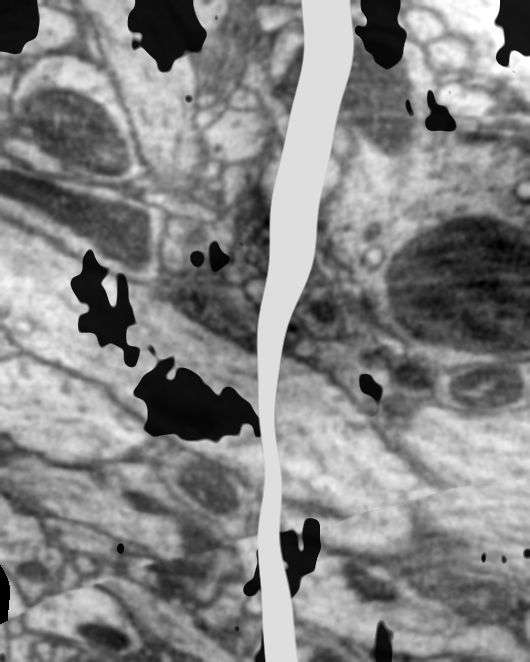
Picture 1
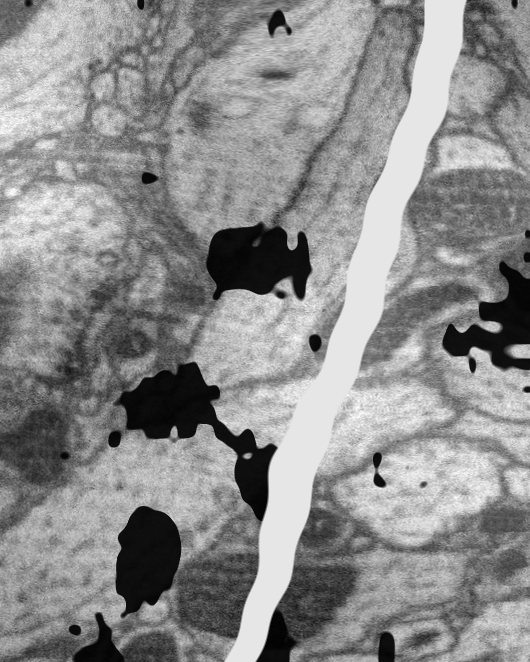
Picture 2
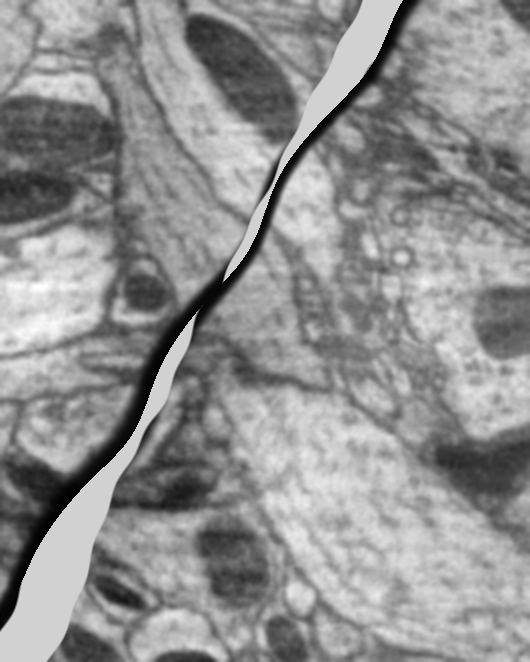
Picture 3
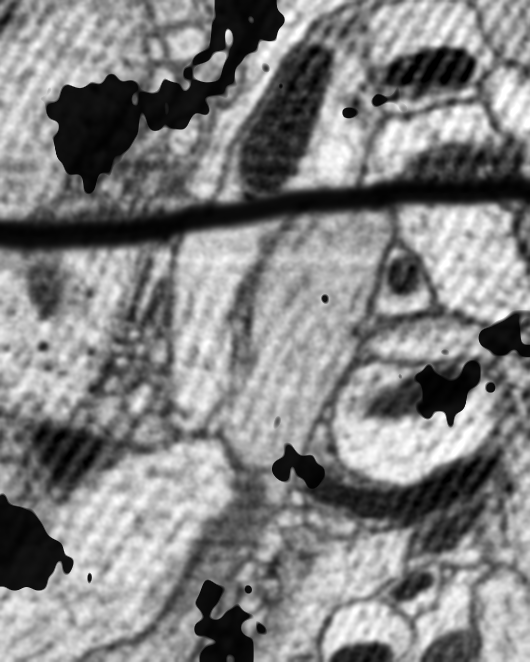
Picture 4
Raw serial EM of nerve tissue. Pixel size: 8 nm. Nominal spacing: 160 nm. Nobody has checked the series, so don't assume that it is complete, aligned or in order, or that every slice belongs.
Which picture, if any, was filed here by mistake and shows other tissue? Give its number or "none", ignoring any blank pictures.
none

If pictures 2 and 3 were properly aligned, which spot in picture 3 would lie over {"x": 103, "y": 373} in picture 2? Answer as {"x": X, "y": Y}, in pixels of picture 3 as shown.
{"x": 371, "y": 341}

